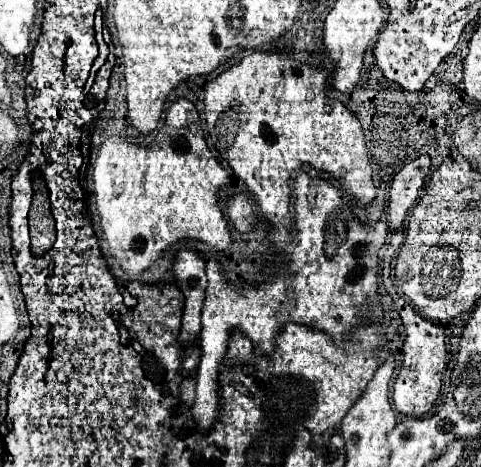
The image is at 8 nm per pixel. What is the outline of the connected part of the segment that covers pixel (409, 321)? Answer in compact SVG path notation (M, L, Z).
M384 263L383 278L384 286L396 303L396 309L402 317L404 327L406 327L406 341L402 347L404 361L402 361L402 367L400 367L400 373L398 373L398 379L394 383L394 391L392 391L394 407L404 415L418 417L418 415L424 415L430 411L430 405L436 401L440 387L442 387L442 377L446 371L446 357L448 357L446 345L444 345L444 331L430 319L422 317L410 303L406 303L394 291L390 279L390 263Z

